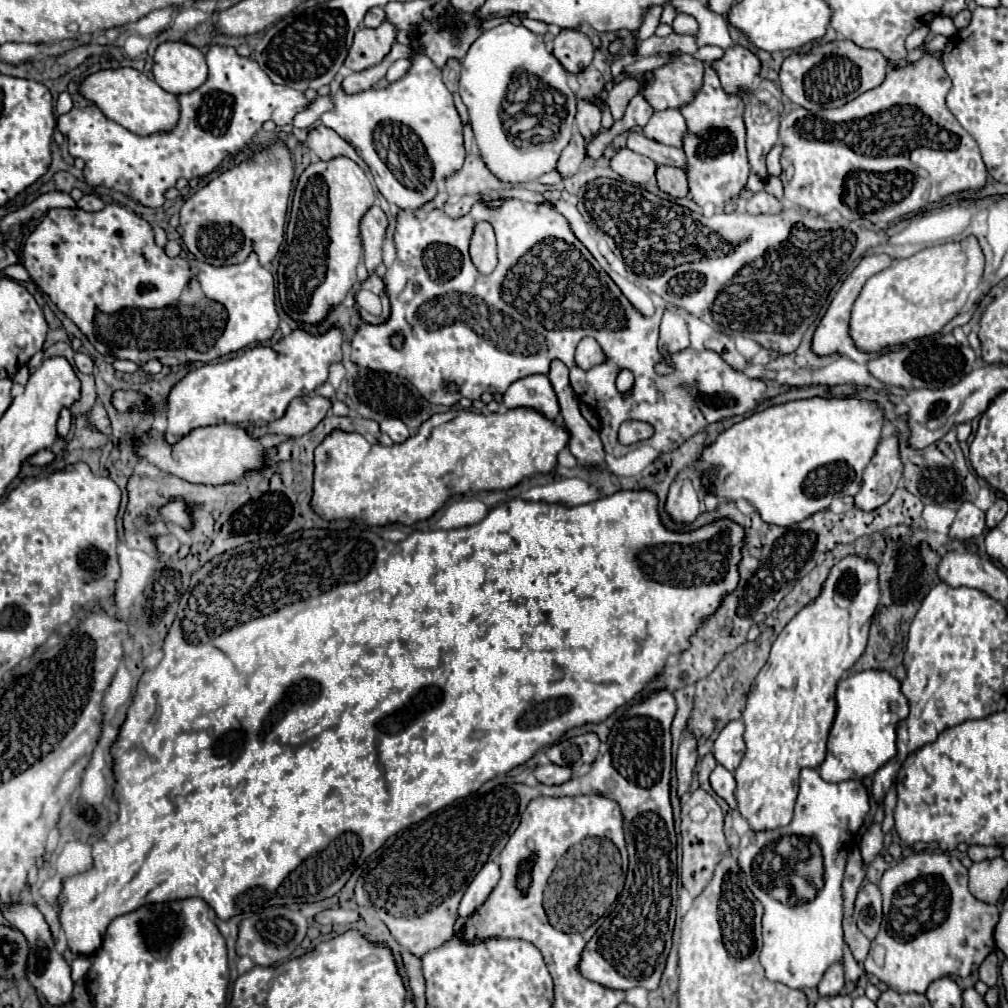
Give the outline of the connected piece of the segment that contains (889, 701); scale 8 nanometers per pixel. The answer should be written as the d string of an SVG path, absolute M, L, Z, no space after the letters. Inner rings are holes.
M865 670L841 680L837 684L837 714L827 742L827 758L819 768L821 778L843 782L875 774L897 754L895 728L901 718L907 718L907 712L909 706L901 694L901 684L889 672Z

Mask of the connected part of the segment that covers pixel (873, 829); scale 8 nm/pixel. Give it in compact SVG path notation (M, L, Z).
M877 824L867 826L867 832L863 834L859 848L861 848L863 864L869 866L875 860L875 856L881 852L881 848L883 848L883 832L881 832L881 826L877 826Z

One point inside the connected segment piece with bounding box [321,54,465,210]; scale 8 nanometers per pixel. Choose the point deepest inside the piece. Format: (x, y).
(409, 134)

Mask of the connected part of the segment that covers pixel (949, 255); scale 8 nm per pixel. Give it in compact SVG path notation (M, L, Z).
M975 236L959 242L929 246L909 258L893 260L893 264L871 276L851 312L851 336L857 348L879 352L893 344L925 338L953 320L969 294L979 286L985 268L985 256Z

